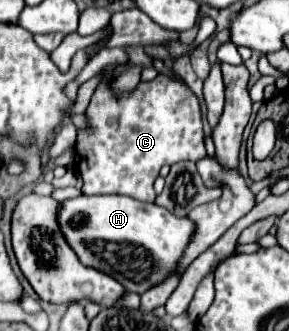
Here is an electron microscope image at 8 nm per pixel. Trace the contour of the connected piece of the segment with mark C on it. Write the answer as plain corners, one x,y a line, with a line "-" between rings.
108,65
102,69
104,79
96,87
90,105
86,109
88,129
78,129
76,169
84,181
82,193
84,195
116,193
116,195
128,195
138,201
154,201
156,193
152,189
152,183
164,165
174,165
178,161
196,163
206,157
200,103
196,95
190,91
190,87
166,75
158,75
154,81
140,81
136,91
128,91
128,95
116,95
110,87
112,81
118,77
116,69
118,65

